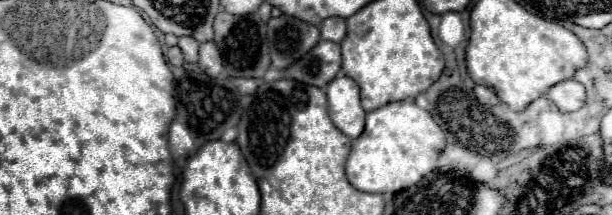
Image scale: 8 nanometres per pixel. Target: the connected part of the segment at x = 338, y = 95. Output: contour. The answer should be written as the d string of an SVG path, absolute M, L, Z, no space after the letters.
M340 74L326 86L328 112L334 126L350 138L358 138L364 130L364 108L360 106L360 88L358 84Z

